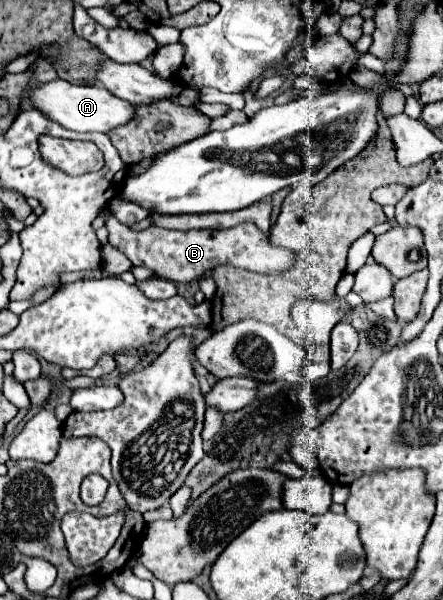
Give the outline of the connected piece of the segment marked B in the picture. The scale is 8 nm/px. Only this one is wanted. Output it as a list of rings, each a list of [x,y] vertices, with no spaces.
[[[107,217],[105,227],[109,229],[109,243],[127,255],[135,267],[149,267],[157,277],[165,277],[175,283],[197,281],[211,273],[217,265],[233,265],[263,275],[285,271],[291,267],[291,253],[281,253],[279,247],[271,247],[269,239],[257,229],[255,223],[245,221],[231,229],[191,229],[191,231],[171,231],[159,227],[147,227],[145,231],[133,231],[119,223],[115,217]]]

